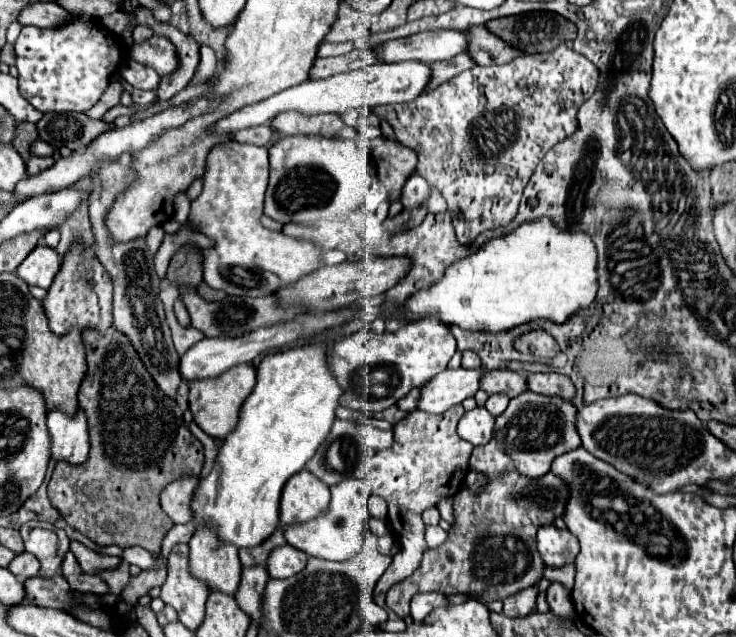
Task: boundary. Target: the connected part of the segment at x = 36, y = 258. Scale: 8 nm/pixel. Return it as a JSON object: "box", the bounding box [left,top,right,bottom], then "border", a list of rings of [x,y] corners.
{"box":[16,245,60,289],"border":[[[36,245],[30,255],[18,265],[16,275],[20,275],[28,285],[50,289],[54,275],[60,269],[60,255],[48,245]]]}

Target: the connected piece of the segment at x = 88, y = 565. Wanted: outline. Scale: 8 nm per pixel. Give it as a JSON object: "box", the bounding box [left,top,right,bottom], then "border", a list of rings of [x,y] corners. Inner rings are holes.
{"box":[70,541,120,573],"border":[[[72,541],[70,551],[76,555],[80,567],[86,573],[96,573],[98,569],[114,569],[120,563],[120,557],[110,557],[94,549],[86,549],[86,545],[82,545],[80,541]]]}

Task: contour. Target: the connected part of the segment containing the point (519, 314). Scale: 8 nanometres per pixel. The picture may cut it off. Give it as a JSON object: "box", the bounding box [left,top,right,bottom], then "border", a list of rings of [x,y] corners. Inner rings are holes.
{"box":[406,217,596,331],"border":[[[548,217],[520,225],[514,233],[488,241],[478,253],[452,263],[446,275],[428,291],[420,291],[406,303],[406,319],[436,315],[448,325],[458,325],[470,331],[508,331],[532,319],[552,319],[564,323],[580,307],[588,307],[596,297],[596,247],[586,233],[570,233],[558,229]]]}

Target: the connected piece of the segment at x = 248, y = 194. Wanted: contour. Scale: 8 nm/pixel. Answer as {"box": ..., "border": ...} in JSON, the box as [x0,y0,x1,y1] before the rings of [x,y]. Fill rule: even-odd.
{"box":[188,139,322,297],"border":[[[232,139],[218,143],[208,153],[204,189],[200,197],[192,201],[188,215],[188,223],[198,225],[198,231],[214,241],[210,249],[202,249],[203,281],[208,287],[222,289],[228,295],[266,297],[322,265],[320,247],[262,227],[260,217],[266,185],[266,147],[242,145]]]}

